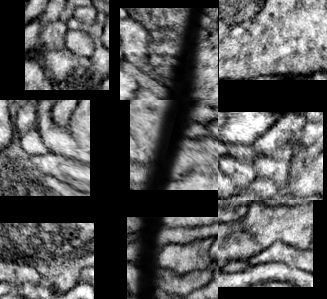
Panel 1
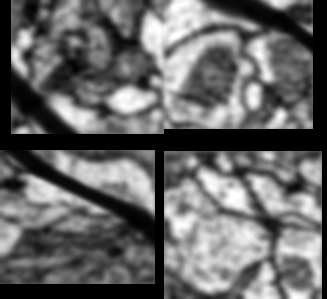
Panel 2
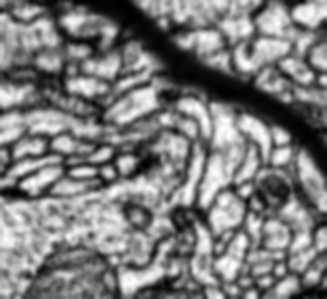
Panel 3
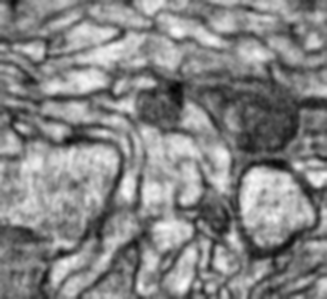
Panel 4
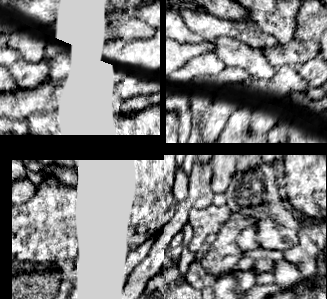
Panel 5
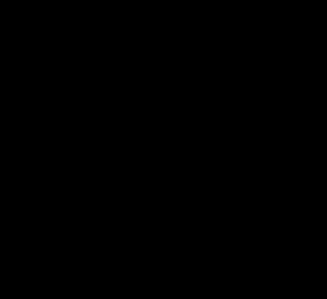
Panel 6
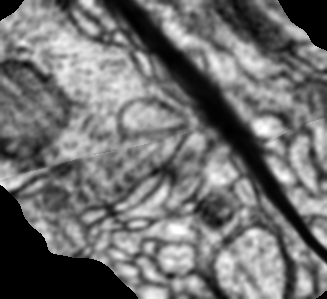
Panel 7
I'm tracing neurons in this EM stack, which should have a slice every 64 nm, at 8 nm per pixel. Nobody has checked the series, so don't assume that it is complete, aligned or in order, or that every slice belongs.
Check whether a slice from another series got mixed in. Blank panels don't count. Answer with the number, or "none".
2

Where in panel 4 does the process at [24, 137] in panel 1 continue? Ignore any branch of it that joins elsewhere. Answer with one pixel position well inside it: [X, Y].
[221, 154]

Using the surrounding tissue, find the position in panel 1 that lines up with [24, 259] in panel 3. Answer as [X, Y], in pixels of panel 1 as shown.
[284, 3]

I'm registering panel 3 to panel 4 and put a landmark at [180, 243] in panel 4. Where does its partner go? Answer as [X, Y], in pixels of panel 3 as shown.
[230, 229]

